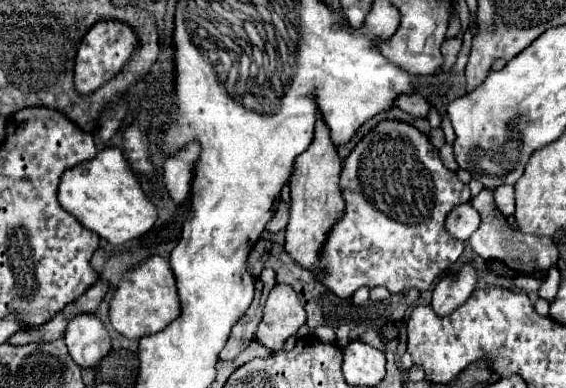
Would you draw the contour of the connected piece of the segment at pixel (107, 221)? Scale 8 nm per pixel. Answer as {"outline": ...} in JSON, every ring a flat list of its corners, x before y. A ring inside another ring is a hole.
{"outline":[[106,148,92,162,68,170,60,182,58,202,68,210,84,228,96,232,100,238,108,240,114,246,120,246,128,240,144,236,158,218,156,206,144,194,138,178,130,170,122,150]]}

